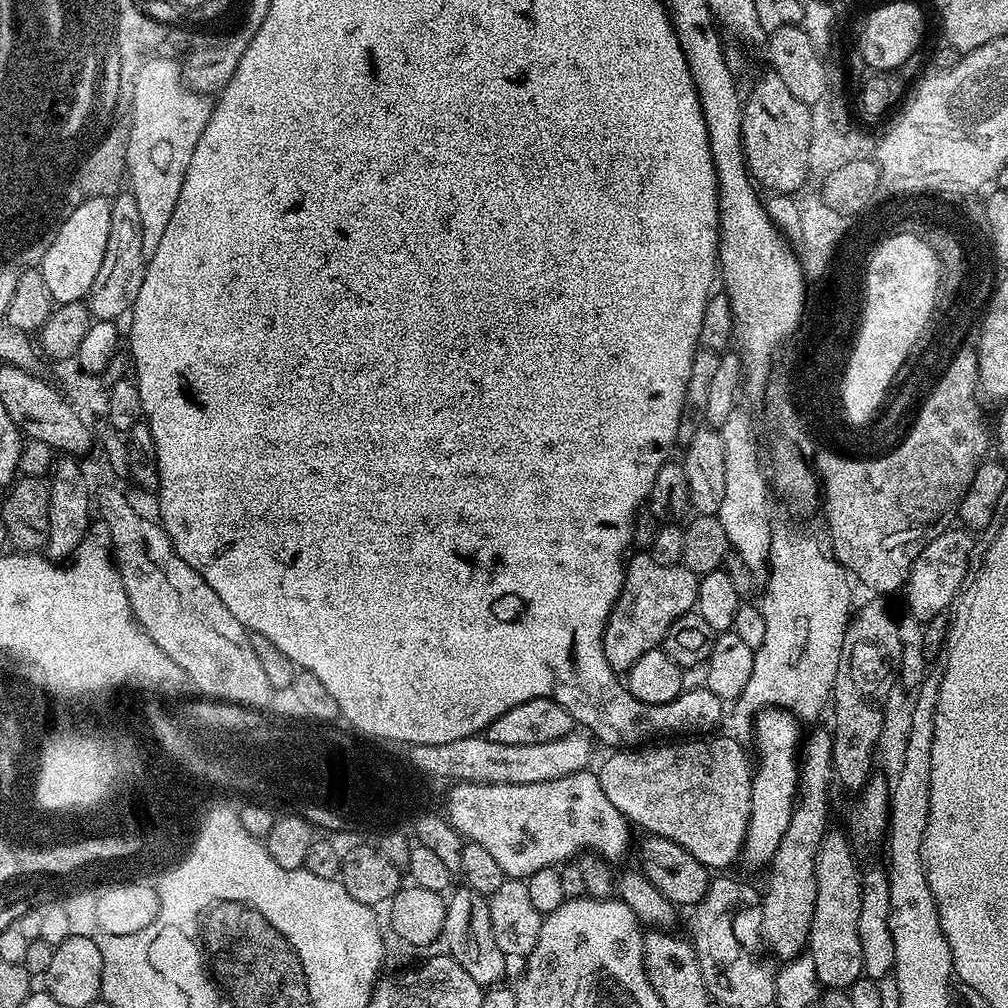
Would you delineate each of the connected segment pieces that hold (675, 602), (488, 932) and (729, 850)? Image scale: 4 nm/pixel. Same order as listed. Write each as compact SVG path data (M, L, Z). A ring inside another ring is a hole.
M650 554L636 556L633 560L631 557L624 570L624 585L604 627L606 662L610 662L617 674L627 674L642 654L650 654L650 650L663 645L666 630L670 630L678 618L695 609L699 589L696 573L683 563L660 566Z
M467 886L458 888L446 900L446 922L442 944L448 947L445 948L447 955L456 960L458 966L462 966L462 970L466 970L470 978L474 978L474 982L478 982L481 988L487 990L503 981L500 979L507 974L510 960L502 954L502 950L498 950L498 942L494 942L494 926L490 926L487 899Z
M714 737L616 750L596 773L606 798L633 825L638 824L649 835L678 842L710 870L724 870L743 853L752 797L752 766L736 739Z

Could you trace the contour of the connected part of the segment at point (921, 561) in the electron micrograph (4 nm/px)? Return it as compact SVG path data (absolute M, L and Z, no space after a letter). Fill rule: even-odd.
M953 526L938 534L938 538L934 538L934 542L927 544L922 554L918 554L918 558L912 563L906 585L908 608L914 619L932 620L935 616L942 615L947 608L949 611L953 607L969 575L968 559L972 556L972 536L971 531Z

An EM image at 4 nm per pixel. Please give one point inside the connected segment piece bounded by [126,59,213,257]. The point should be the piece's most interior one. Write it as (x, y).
(170, 116)

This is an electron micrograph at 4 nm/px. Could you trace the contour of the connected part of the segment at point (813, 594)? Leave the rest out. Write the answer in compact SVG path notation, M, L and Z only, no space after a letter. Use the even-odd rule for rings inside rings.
M806 532L802 540L784 540L784 536L772 538L768 547L767 567L772 567L768 576L768 589L758 600L758 607L765 618L766 634L760 648L755 649L754 670L750 670L750 682L746 690L734 702L736 716L751 721L763 708L785 708L793 712L801 722L816 720L824 707L829 707L832 687L842 654L843 638L854 612L852 588L848 585L849 573L838 559L827 556L820 549L814 535Z

